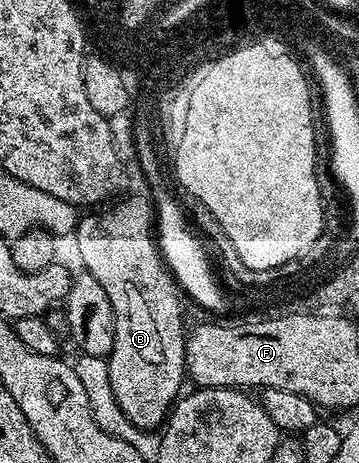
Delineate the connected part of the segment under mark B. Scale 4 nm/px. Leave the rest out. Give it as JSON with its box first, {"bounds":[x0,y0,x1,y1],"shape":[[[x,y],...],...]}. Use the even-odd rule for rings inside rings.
{"bounds":[76,198,188,432],"shape":[[[149,198],[146,199],[126,199],[123,201],[123,203],[115,202],[113,205],[115,207],[107,206],[105,209],[107,211],[102,211],[99,213],[99,215],[90,215],[94,213],[86,213],[79,218],[77,224],[76,224],[76,236],[78,235],[78,255],[80,258],[82,258],[82,263],[85,268],[85,270],[90,274],[92,277],[96,277],[96,281],[100,281],[100,285],[104,285],[104,293],[108,293],[108,301],[112,301],[112,313],[116,317],[116,341],[114,342],[114,348],[112,349],[112,353],[108,357],[109,367],[110,367],[110,375],[111,375],[111,385],[112,385],[112,391],[115,393],[116,401],[119,402],[120,409],[123,410],[124,416],[132,423],[132,425],[141,428],[143,431],[149,431],[153,432],[155,429],[161,428],[163,424],[165,424],[169,413],[170,408],[174,406],[176,400],[179,398],[180,392],[183,390],[182,387],[182,379],[185,380],[187,378],[186,374],[186,340],[188,338],[188,331],[187,328],[184,326],[184,320],[183,320],[183,300],[181,298],[178,299],[178,295],[180,296],[180,288],[174,278],[173,275],[170,274],[170,268],[166,266],[165,259],[162,258],[161,250],[158,246],[158,241],[156,238],[156,211],[155,208],[152,206],[151,200]]]}

